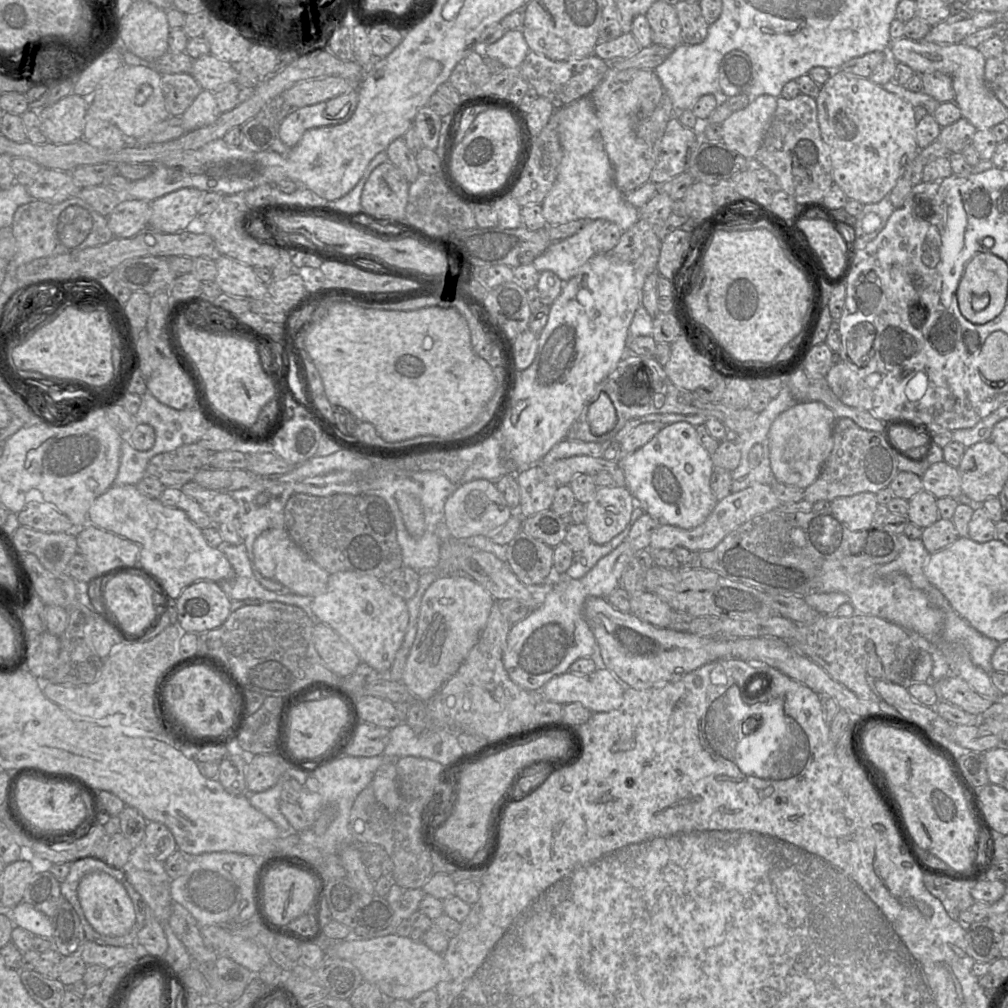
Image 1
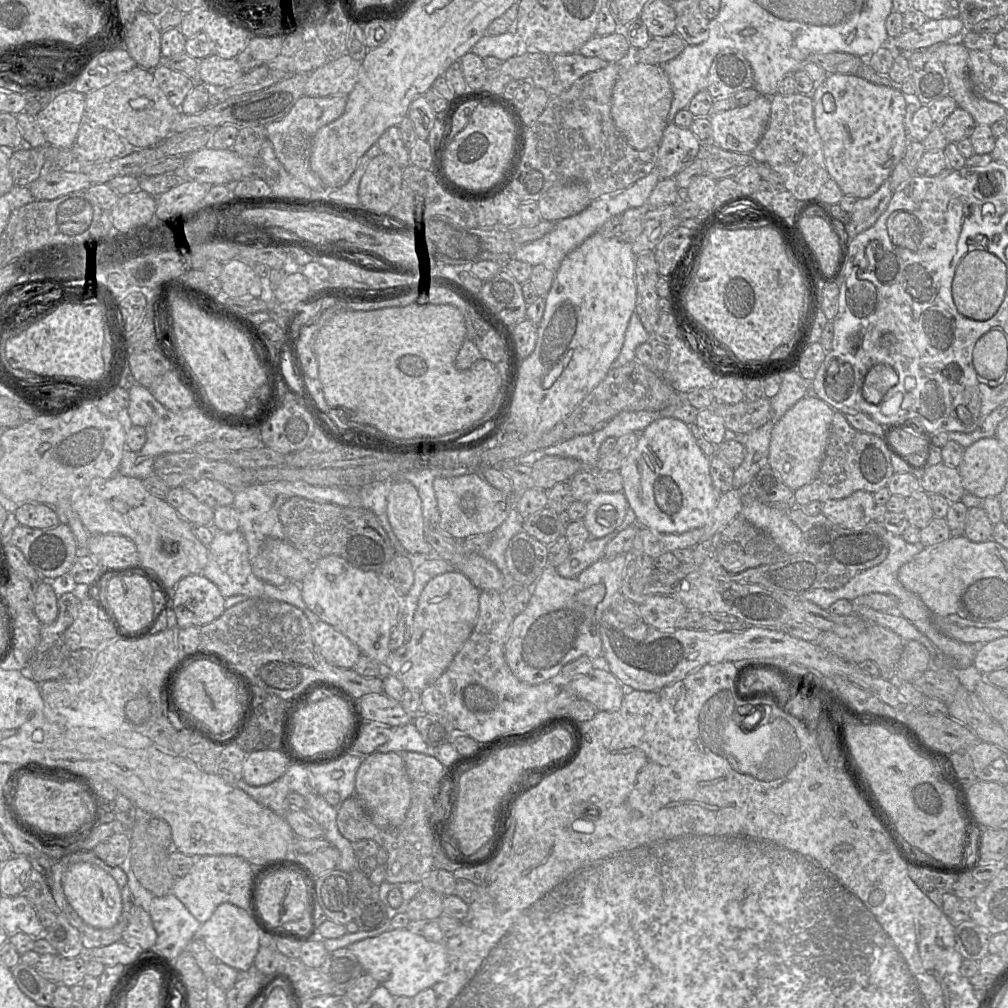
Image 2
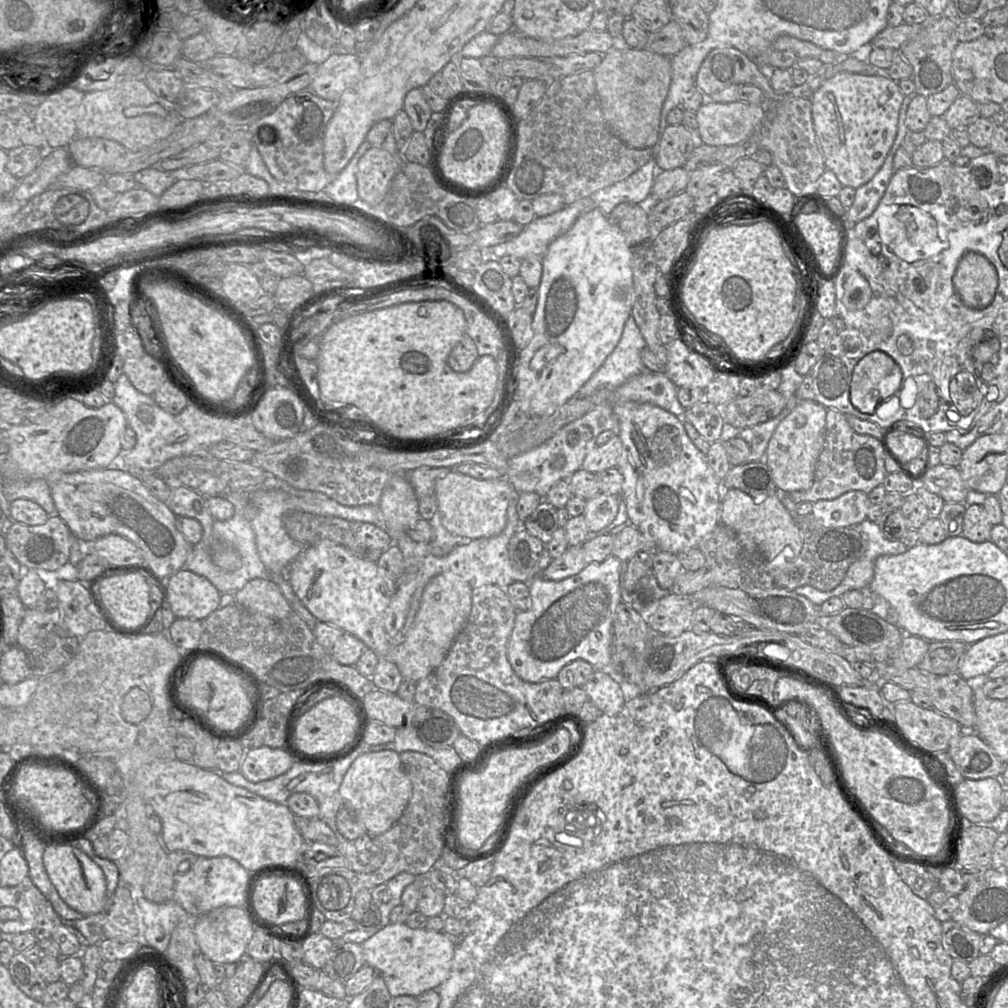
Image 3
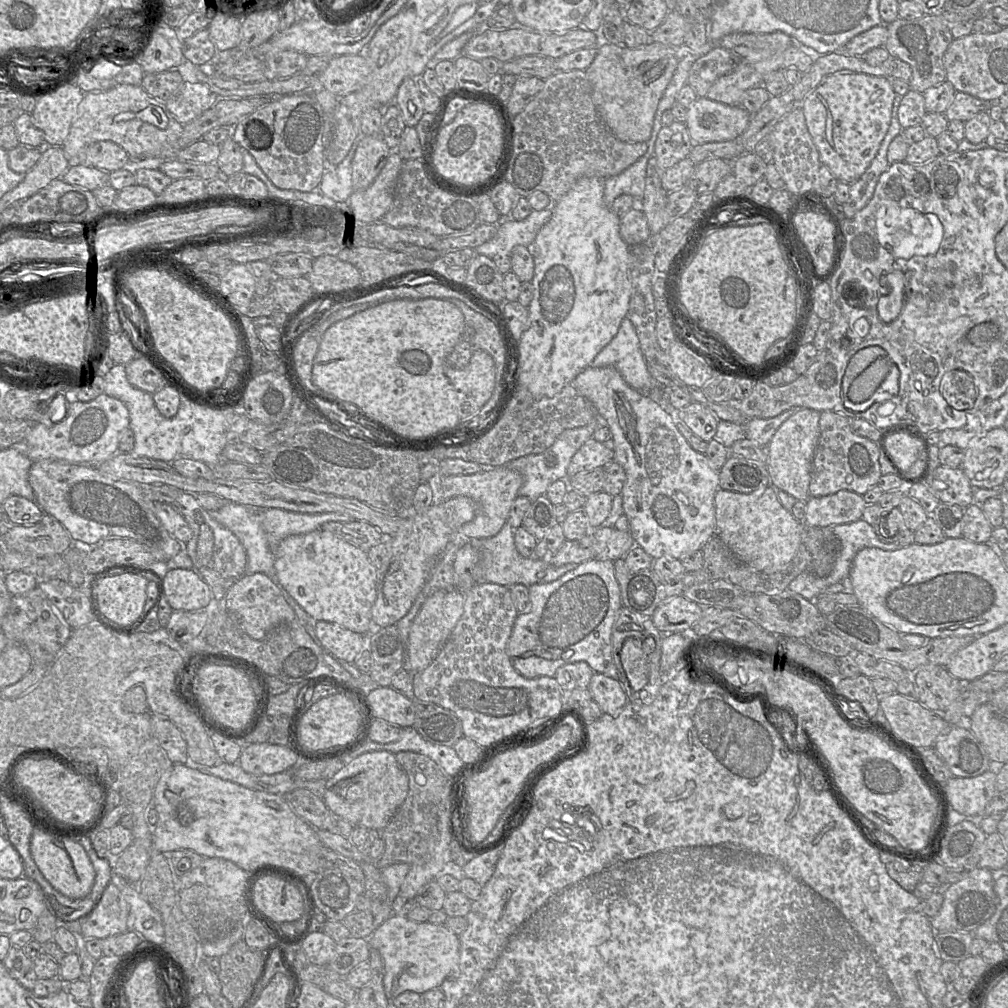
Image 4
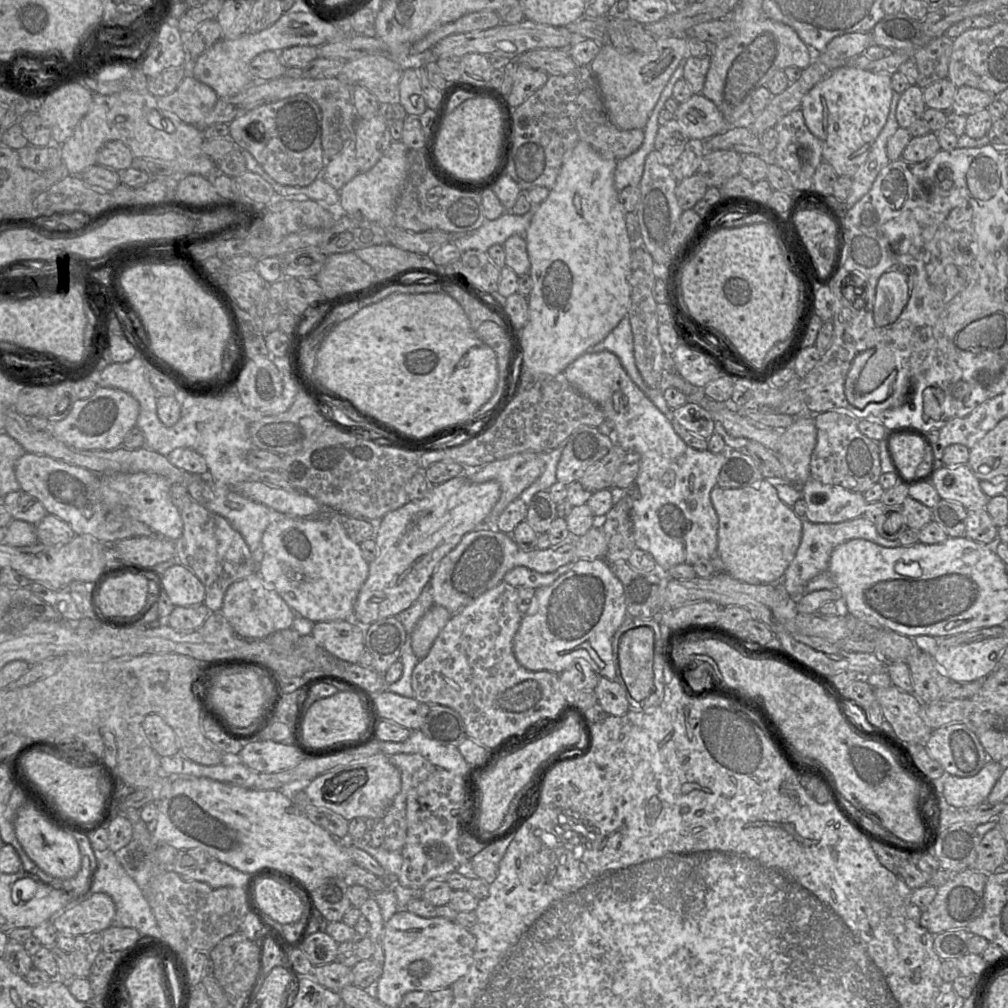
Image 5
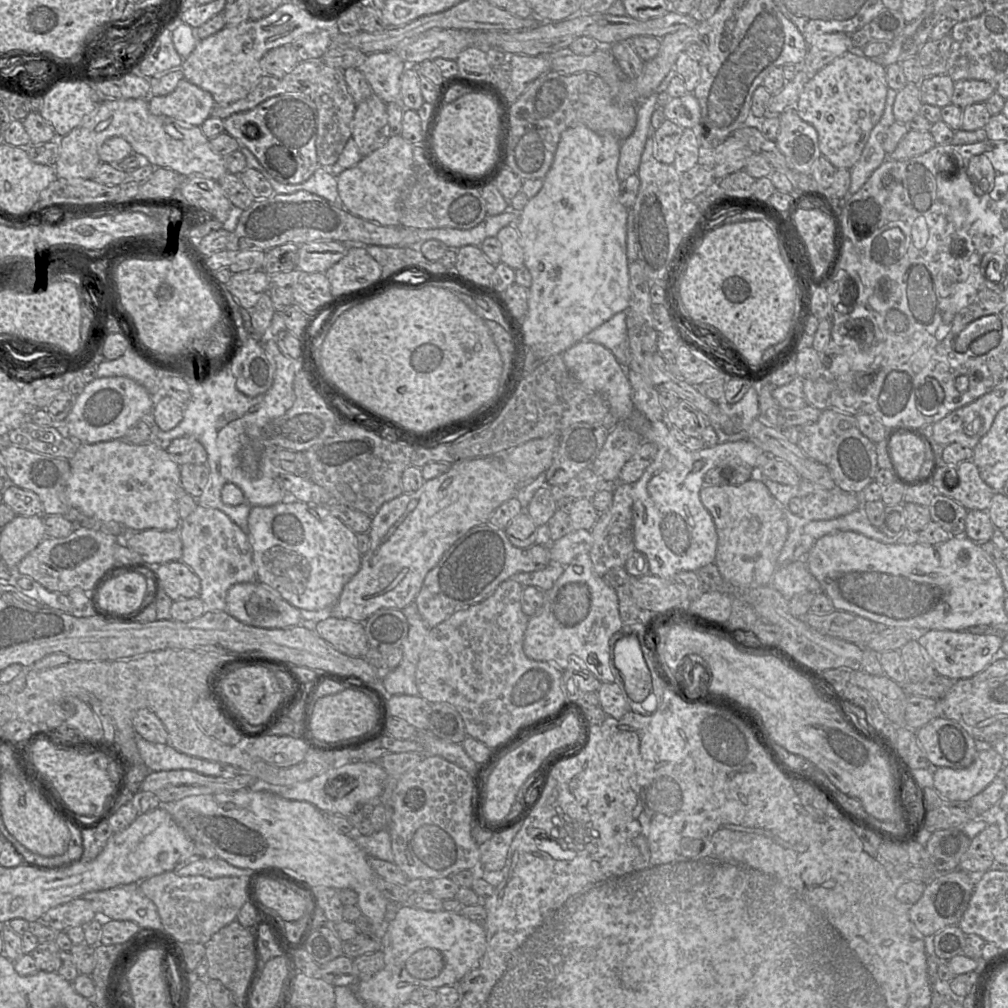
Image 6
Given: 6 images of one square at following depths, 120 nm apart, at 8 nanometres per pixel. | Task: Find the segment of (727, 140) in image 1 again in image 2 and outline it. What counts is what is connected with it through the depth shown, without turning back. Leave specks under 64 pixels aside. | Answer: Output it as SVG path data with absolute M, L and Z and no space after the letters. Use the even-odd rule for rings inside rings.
M759 95L746 106L710 115L710 142L719 148L751 153L764 134L771 110L771 97Z

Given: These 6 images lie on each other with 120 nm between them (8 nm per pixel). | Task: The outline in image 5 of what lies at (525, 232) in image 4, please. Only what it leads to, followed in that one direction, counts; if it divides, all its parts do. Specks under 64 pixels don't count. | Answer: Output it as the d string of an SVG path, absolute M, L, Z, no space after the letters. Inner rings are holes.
M535 208L524 215L506 211L496 220L485 220L477 230L458 237L454 244L461 253L468 250L487 252L493 245L503 245L513 235L523 235L534 213Z

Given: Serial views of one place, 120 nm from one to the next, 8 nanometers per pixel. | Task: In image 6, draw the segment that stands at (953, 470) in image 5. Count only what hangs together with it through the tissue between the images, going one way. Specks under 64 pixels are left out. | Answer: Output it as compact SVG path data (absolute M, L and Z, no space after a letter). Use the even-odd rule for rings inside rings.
M940 460L932 484L939 494L955 500L967 510L987 511L995 494L981 478L980 469L972 460L959 464L945 464Z

